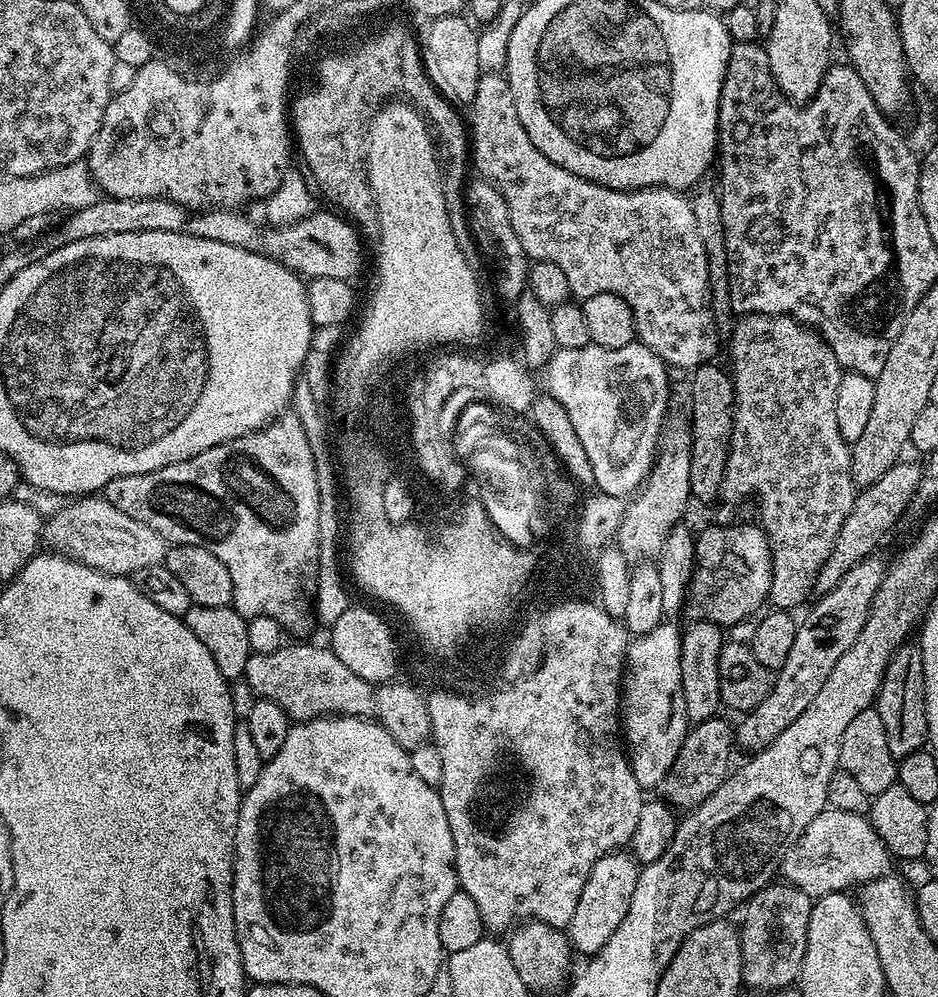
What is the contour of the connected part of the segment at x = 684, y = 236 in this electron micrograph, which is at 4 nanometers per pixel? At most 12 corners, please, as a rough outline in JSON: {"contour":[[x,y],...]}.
{"contour":[[478,88],[471,163],[528,260],[618,294],[673,369],[713,363],[691,199],[607,188]]}

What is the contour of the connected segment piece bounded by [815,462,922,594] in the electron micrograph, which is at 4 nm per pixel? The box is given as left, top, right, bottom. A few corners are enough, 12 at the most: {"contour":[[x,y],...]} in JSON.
{"contour":[[899,462],[857,491],[816,575],[823,594],[907,513],[922,468]]}

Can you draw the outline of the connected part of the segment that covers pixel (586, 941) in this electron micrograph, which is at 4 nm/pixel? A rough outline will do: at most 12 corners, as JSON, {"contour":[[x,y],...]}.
{"contour":[[598,858],[578,894],[569,944],[591,958],[618,930],[641,865]]}

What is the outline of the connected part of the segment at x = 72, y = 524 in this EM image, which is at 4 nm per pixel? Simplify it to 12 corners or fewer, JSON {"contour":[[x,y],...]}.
{"contour":[[103,495],[42,524],[53,553],[111,576],[164,563],[166,541]]}

